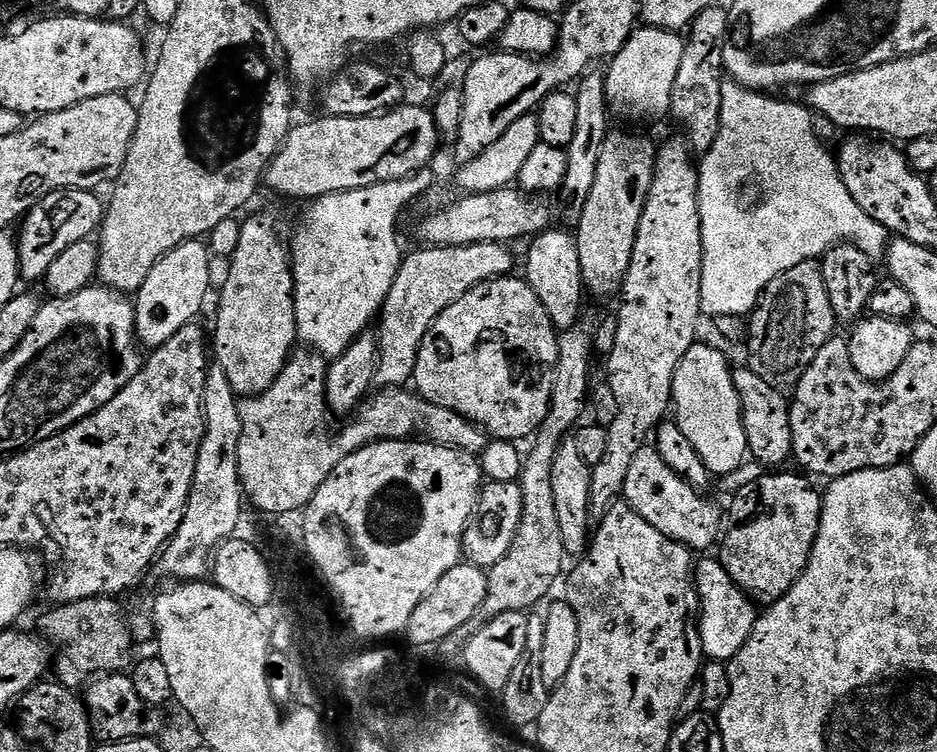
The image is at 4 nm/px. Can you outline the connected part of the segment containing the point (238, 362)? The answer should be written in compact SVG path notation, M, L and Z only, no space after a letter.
M256 216L253 220L244 220L240 226L240 237L238 238L238 246L236 252L230 257L228 268L228 277L224 280L224 289L220 292L220 305L216 308L216 336L214 332L214 360L215 363L226 374L226 378L230 378L230 386L236 391L237 397L247 398L257 396L266 390L270 390L270 386L274 386L274 382L278 378L278 374L282 374L282 370L286 366L288 357L292 355L298 344L296 334L296 283L292 277L292 258L290 255L289 245L280 237L278 229L272 225L272 220L268 216Z

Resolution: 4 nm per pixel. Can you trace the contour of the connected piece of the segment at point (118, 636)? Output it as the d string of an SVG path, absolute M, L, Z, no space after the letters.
M95 596L55 605L51 609L53 612L41 618L39 631L43 639L49 645L60 647L60 656L58 652L54 660L54 676L56 672L55 679L59 683L80 690L93 678L101 674L123 673L133 663L132 628L120 603L119 599L111 596Z

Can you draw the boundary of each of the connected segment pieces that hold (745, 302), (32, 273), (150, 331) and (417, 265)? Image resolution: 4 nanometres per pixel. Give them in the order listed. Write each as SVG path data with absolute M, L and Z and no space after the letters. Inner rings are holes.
M731 78L725 79L721 83L720 89L722 90L722 110L720 111L718 138L714 138L714 142L709 146L707 152L703 153L698 164L700 174L700 221L702 222L702 246L704 247L701 313L705 317L712 316L711 318L722 316L747 317L755 312L756 305L760 302L765 286L770 282L774 282L774 278L778 274L790 270L790 266L798 266L807 260L819 261L824 253L834 247L835 244L852 244L858 250L862 250L862 254L866 254L874 262L879 261L879 256L881 259L888 251L890 234L881 224L874 222L874 218L870 218L870 214L866 214L866 210L862 210L862 206L858 206L858 202L854 202L854 198L850 198L850 190L846 190L846 182L842 182L840 177L840 166L837 157L833 153L831 156L820 145L819 138L811 132L814 113L807 103L787 104L784 100L771 100L773 98L771 95L753 92L751 88L743 88L741 84L737 84ZM747 180L757 180L760 183L761 192L760 201L749 212L744 209L744 196L740 193L740 187Z
M63 188L42 198L28 211L19 225L21 228L16 242L20 252L20 275L25 281L43 281L54 258L58 258L66 246L74 246L74 242L82 242L99 233L100 225L104 223L106 204L96 196L99 195L87 188Z
M203 239L187 240L170 250L170 254L161 258L154 270L146 274L146 282L142 282L139 292L135 293L136 338L145 349L155 350L170 342L182 326L193 323L203 310L208 287L212 284L213 260L209 245L207 248L204 243Z
M471 244L453 248L424 246L419 250L421 252L412 252L409 256L407 253L401 259L394 286L390 286L390 294L378 317L380 369L376 372L376 384L388 390L407 385L412 380L418 350L442 310L458 302L458 298L474 286L513 271L513 253L503 244Z

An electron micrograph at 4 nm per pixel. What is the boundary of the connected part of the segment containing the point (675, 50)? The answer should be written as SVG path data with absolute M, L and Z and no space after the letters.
M637 27L620 53L611 57L607 65L609 68L606 68L604 85L611 115L621 116L624 120L660 120L663 116L667 117L672 111L674 78L678 78L678 66L682 66L685 43L685 37L679 32Z

